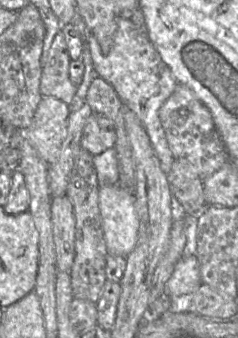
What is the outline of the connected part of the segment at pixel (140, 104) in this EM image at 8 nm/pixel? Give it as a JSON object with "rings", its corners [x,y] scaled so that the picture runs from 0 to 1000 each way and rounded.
{"rings":[[[504,50],[492,56],[475,130],[450,163],[429,157],[412,121],[370,89],[361,136],[403,225],[445,237],[479,260],[517,311],[584,349],[668,470],[676,500],[706,518],[735,464],[710,438],[668,325],[731,272],[748,243],[626,118],[613,89],[580,83],[542,53]]]}

